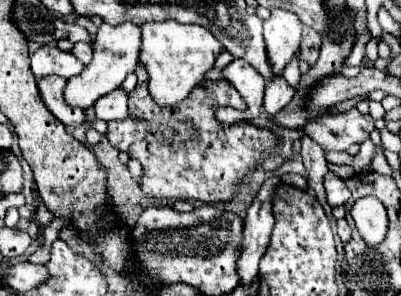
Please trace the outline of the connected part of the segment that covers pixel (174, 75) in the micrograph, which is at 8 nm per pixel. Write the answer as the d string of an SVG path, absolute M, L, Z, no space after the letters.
M173 19L141 25L139 61L147 67L151 97L161 107L181 103L201 81L205 81L205 73L213 69L219 53L221 43L213 37L211 31L201 25L183 25Z

